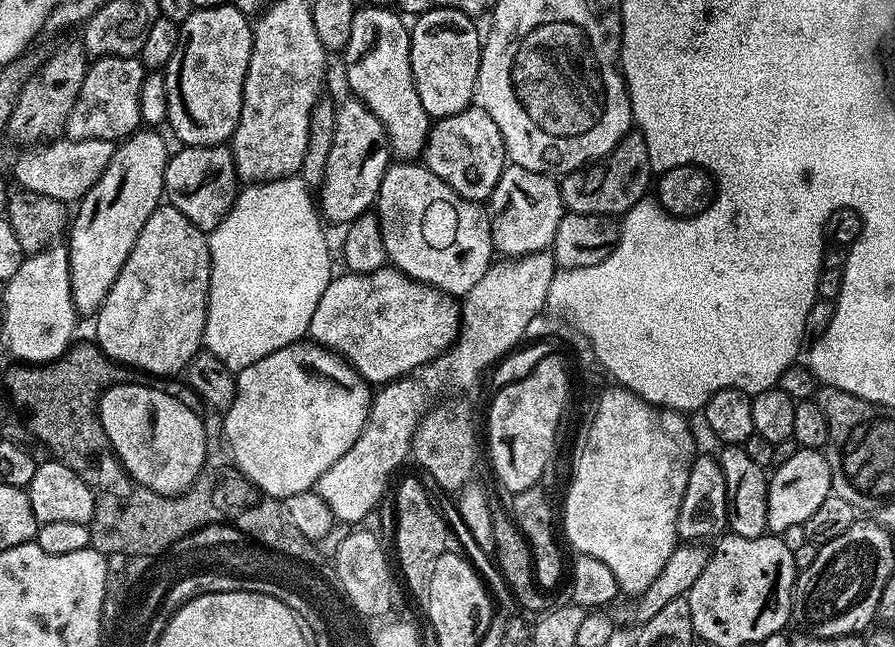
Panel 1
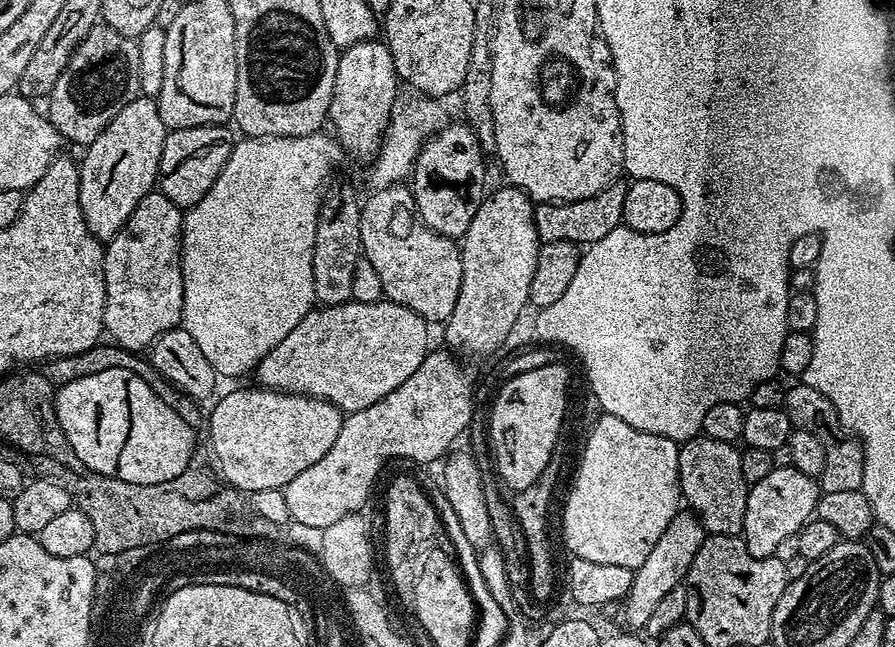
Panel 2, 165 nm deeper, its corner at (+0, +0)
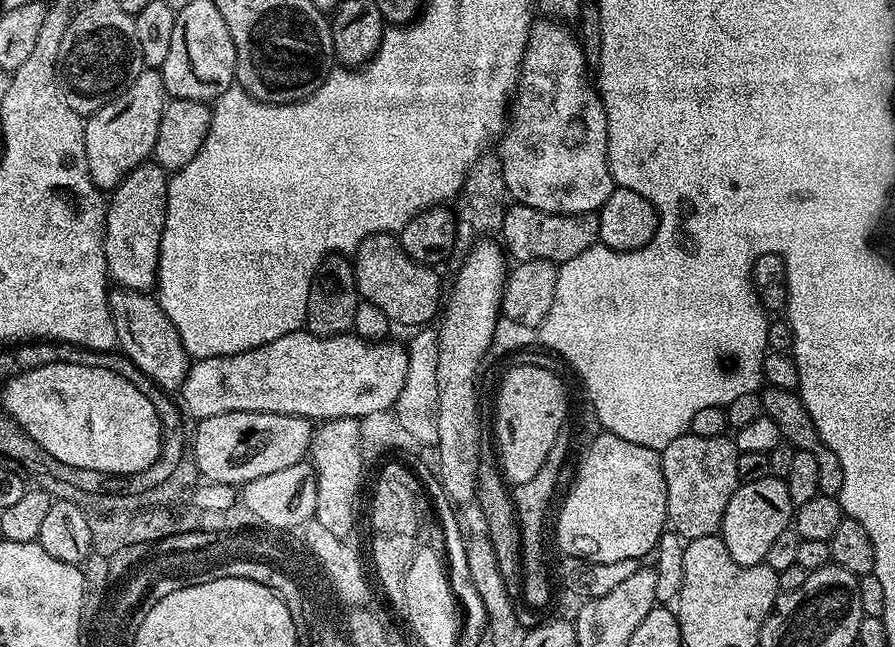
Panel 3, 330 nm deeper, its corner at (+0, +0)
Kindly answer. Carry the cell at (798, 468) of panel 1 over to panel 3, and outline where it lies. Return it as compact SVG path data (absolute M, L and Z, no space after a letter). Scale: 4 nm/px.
M776 474L766 478L758 478L758 482L740 484L734 490L730 502L726 502L726 514L722 514L720 531L726 550L730 550L730 558L742 566L763 564L770 546L778 539L778 534L793 523L794 505L790 498L790 490L783 479Z

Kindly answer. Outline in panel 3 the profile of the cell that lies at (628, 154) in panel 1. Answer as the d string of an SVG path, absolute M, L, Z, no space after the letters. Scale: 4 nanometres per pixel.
M513 203L504 210L504 221L498 236L507 255L511 259L513 256L513 261L548 260L559 266L570 258L578 258L582 250L599 241L600 217L594 212L583 212L577 216L553 216L550 212L539 212L525 204Z

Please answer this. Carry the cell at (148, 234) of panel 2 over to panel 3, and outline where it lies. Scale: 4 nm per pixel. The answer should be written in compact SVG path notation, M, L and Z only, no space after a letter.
M155 162L138 165L111 193L104 217L104 253L108 275L121 288L151 293L156 287L164 215L168 205L169 173Z

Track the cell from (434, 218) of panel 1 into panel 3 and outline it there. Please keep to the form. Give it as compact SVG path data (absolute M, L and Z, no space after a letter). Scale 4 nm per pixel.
M380 232L376 236L368 236L354 253L354 267L361 301L378 306L378 310L382 310L382 314L386 314L393 325L405 324L408 330L412 330L417 326L431 325L437 319L442 308L440 280L432 273L435 271L429 265L419 264L408 257L400 248L400 241L395 235Z

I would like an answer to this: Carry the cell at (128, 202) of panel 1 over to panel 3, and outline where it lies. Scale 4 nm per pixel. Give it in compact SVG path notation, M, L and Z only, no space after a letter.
M145 70L135 76L123 92L85 119L86 162L97 188L115 190L138 165L155 153L158 122L162 122L165 103L163 75L156 70Z

